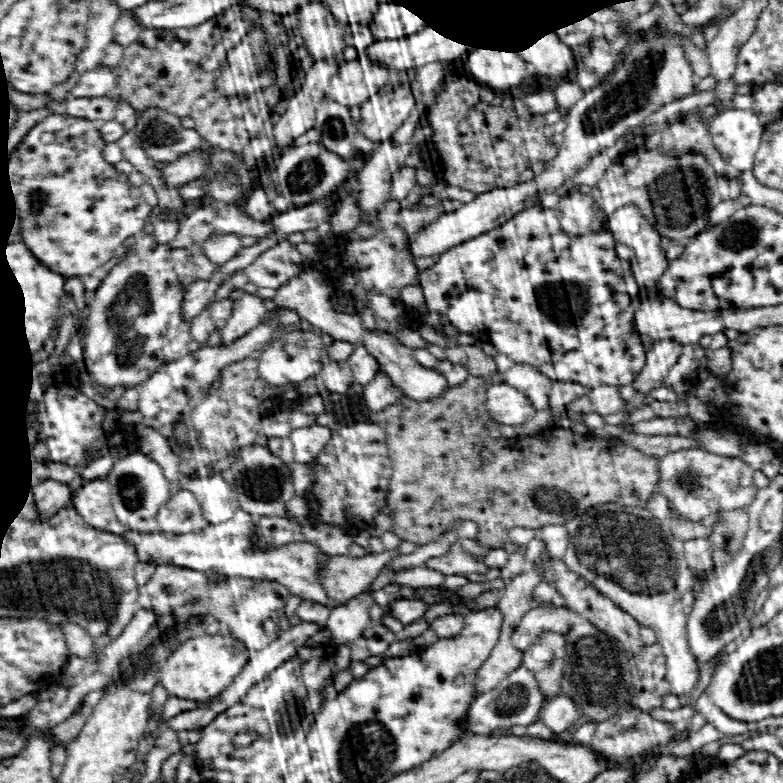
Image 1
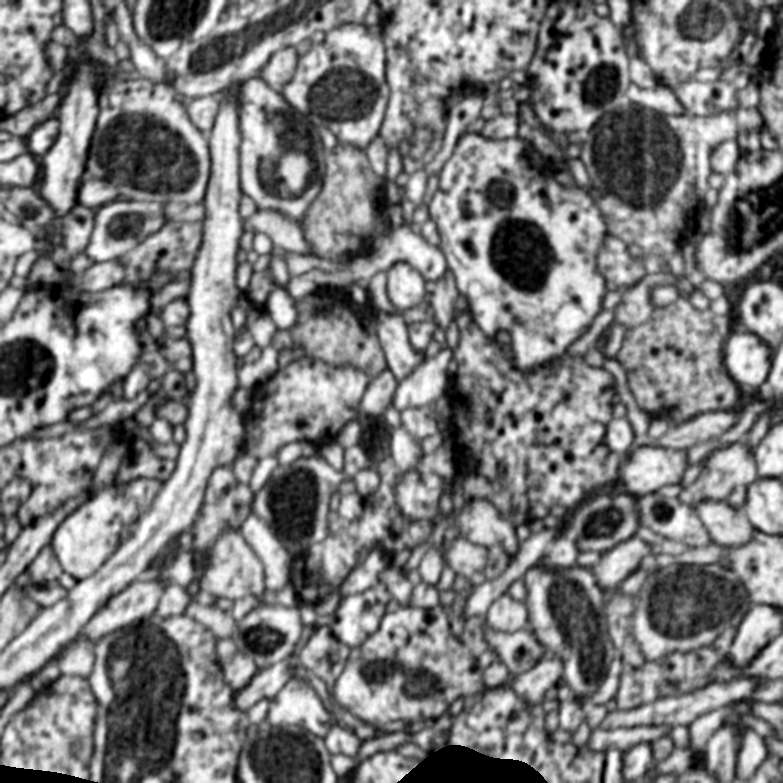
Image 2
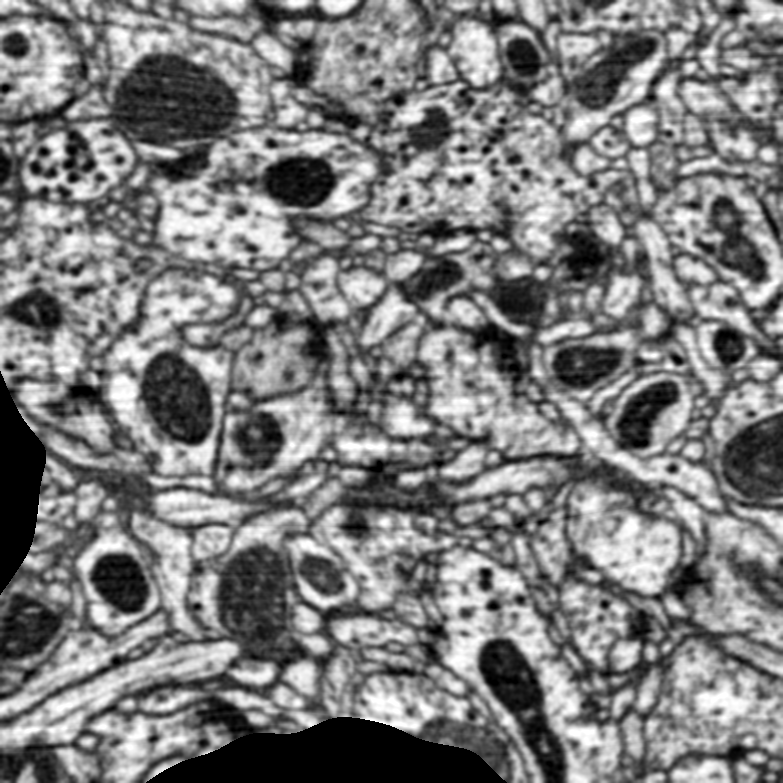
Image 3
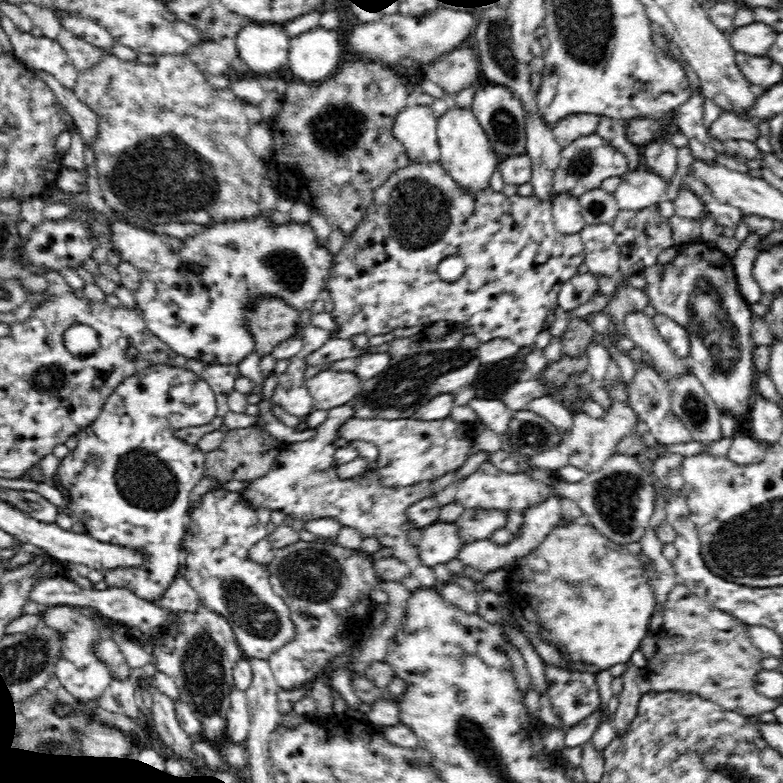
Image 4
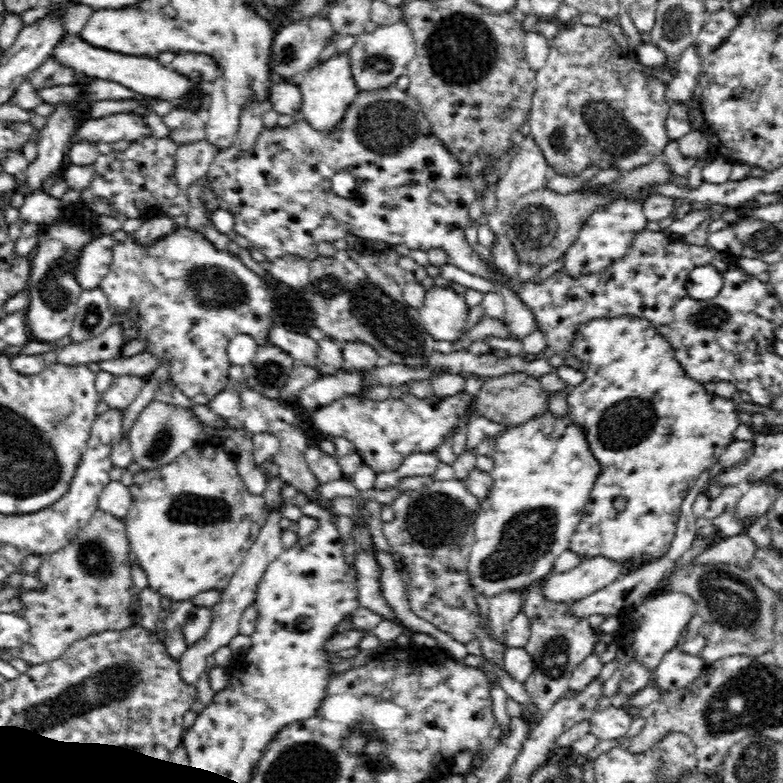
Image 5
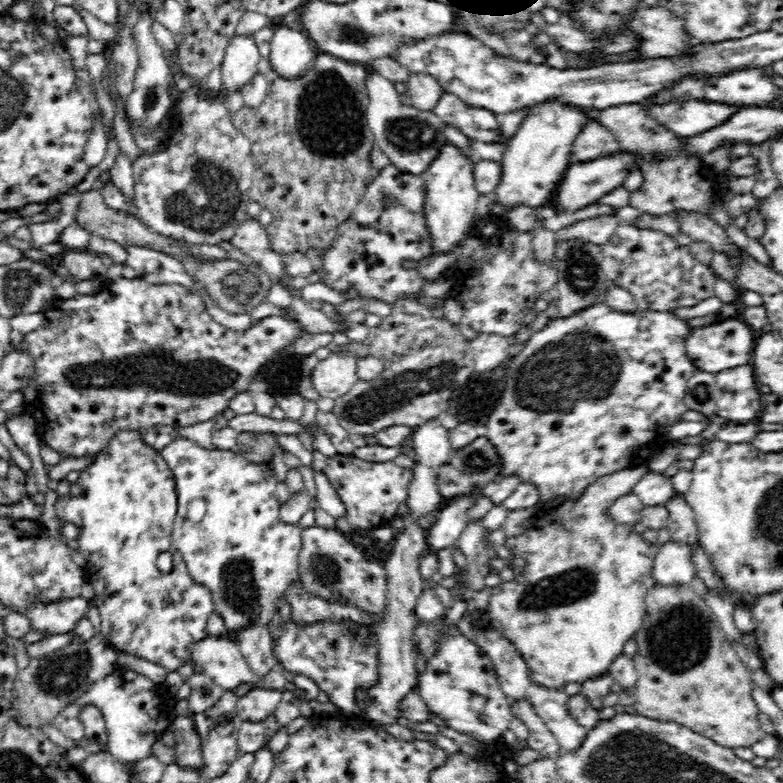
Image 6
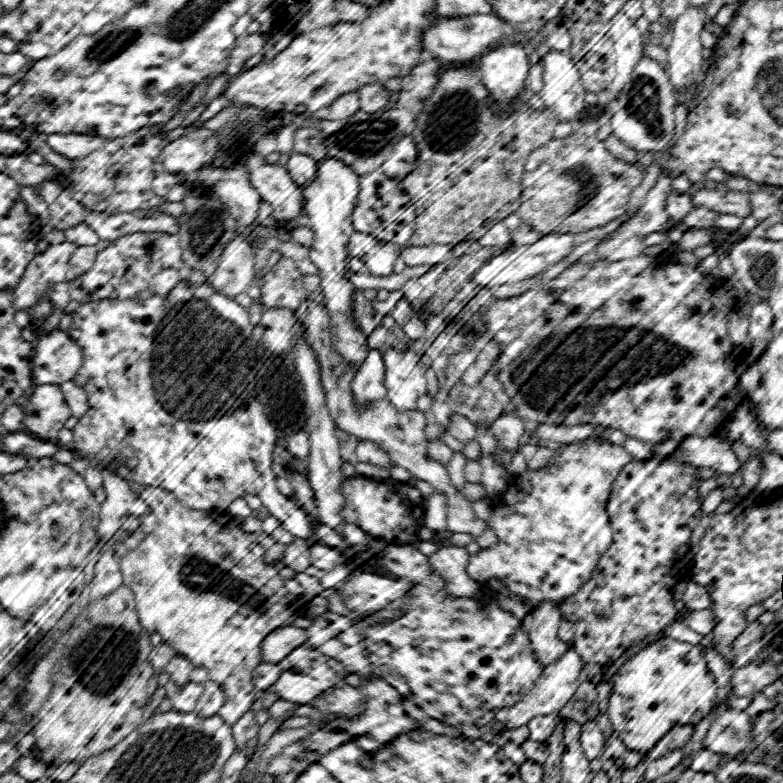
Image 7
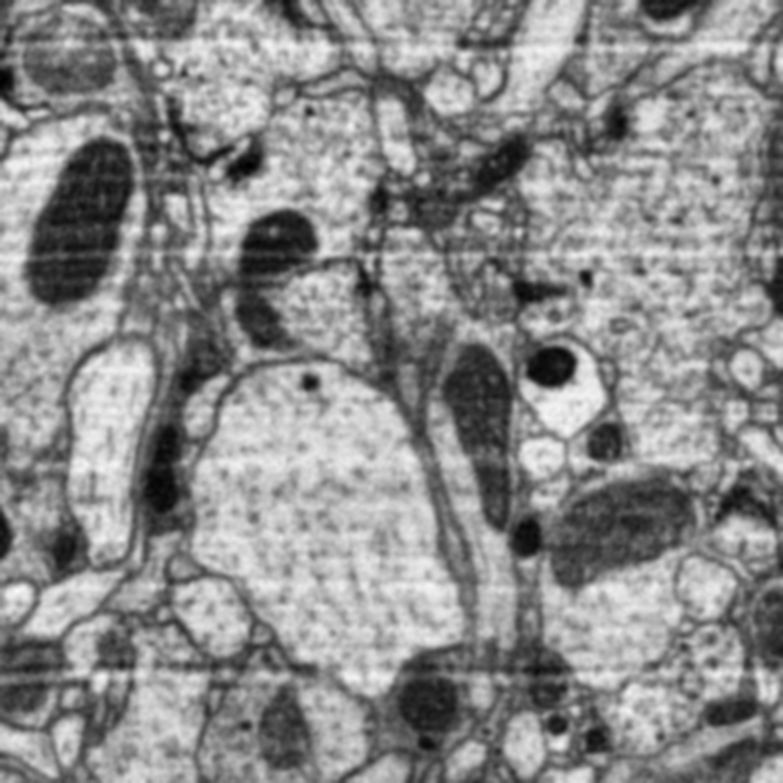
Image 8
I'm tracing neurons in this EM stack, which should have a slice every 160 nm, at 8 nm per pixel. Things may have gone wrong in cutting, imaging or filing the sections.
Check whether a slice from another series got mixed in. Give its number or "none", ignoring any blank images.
8

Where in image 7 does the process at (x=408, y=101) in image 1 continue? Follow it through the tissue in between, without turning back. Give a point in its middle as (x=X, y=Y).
(x=331, y=197)

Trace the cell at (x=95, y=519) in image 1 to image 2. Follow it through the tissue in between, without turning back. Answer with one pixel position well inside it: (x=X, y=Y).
(x=239, y=670)

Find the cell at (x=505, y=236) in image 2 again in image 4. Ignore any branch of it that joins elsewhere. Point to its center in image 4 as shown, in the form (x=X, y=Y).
(x=195, y=294)

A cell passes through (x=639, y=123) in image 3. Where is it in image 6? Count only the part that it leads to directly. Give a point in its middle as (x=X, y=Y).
(x=700, y=228)

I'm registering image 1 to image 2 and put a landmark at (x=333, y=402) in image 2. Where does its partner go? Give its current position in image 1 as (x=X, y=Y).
(x=365, y=460)

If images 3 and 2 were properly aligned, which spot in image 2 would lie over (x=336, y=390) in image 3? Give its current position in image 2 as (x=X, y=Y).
(x=319, y=255)

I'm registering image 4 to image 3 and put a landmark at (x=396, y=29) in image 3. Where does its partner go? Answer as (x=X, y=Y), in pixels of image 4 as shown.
(x=381, y=94)

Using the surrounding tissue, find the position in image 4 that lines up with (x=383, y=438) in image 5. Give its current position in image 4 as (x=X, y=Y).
(x=373, y=496)

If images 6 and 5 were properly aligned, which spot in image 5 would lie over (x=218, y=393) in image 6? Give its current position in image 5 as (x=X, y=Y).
(x=556, y=340)

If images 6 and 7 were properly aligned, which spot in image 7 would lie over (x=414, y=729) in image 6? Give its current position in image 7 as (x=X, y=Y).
(x=365, y=712)

